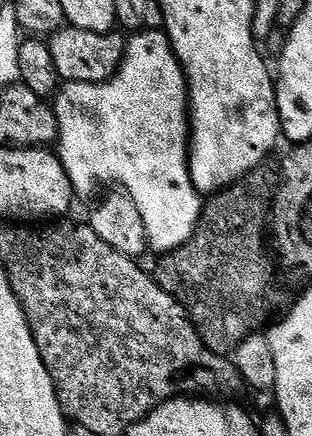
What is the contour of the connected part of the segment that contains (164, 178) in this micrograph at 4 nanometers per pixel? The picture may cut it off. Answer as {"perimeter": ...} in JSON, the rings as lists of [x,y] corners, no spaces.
{"perimeter":[[[137,31],[126,40],[125,58],[113,76],[106,81],[81,83],[64,82],[52,102],[57,116],[55,152],[73,184],[78,198],[89,197],[100,181],[113,180],[139,207],[143,227],[147,227],[149,249],[158,254],[170,253],[191,239],[197,229],[203,208],[202,194],[198,193],[189,174],[189,86],[185,71],[173,54],[173,44],[164,31]]]}

